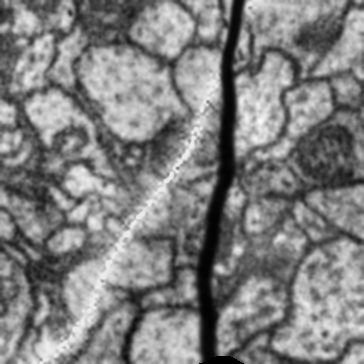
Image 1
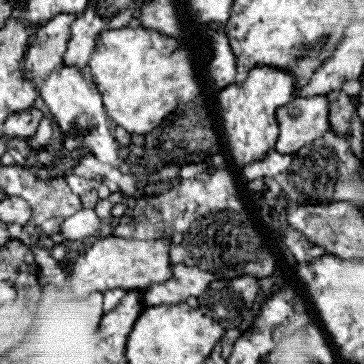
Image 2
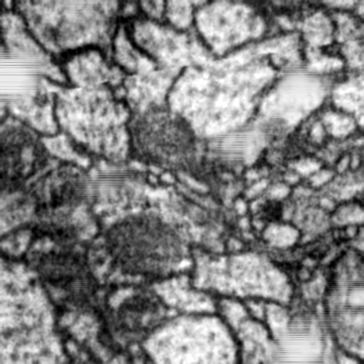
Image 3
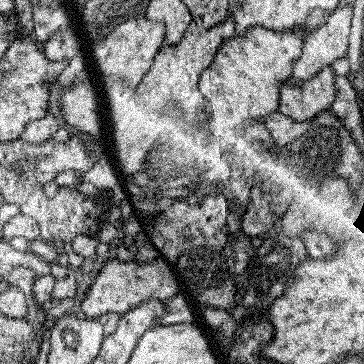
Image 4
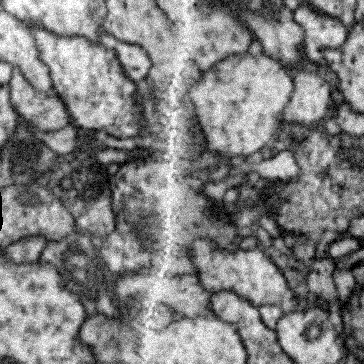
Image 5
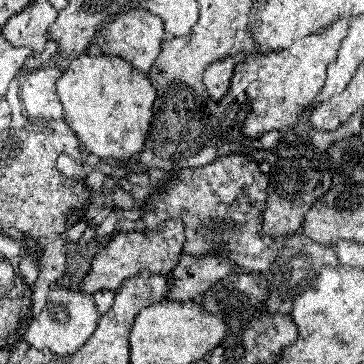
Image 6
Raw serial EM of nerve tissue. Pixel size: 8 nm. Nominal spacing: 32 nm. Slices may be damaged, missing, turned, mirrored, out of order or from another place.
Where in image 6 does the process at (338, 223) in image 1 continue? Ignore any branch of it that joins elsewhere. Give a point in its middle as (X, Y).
(348, 212)

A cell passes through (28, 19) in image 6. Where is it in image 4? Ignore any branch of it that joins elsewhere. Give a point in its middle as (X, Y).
(67, 46)

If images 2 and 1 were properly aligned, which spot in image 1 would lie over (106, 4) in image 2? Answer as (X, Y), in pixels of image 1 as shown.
(93, 20)

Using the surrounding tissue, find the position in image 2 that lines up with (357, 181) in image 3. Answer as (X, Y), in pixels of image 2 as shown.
(5, 175)

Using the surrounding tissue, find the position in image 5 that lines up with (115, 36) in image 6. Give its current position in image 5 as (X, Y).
(235, 36)

